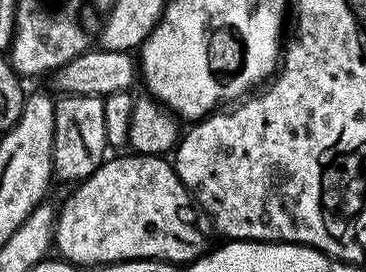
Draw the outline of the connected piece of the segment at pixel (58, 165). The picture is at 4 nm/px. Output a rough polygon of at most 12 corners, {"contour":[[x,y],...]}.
{"contour":[[103,98],[55,99],[52,173],[79,184],[106,160]]}

